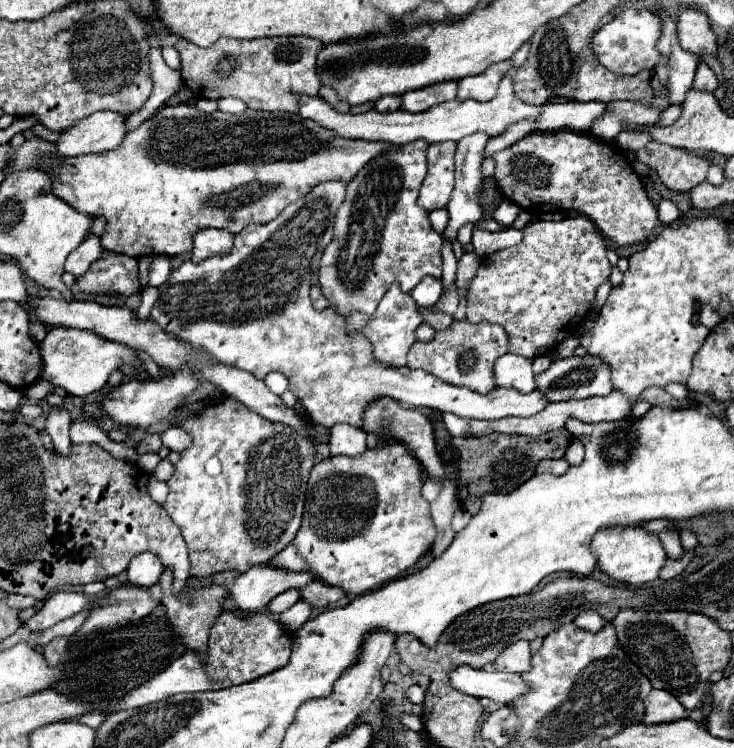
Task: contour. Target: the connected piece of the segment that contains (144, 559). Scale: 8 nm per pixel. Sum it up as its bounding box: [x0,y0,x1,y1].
[126,553,164,587]

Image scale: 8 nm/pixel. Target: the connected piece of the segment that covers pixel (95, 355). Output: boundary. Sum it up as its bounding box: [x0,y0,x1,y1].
[40,327,138,397]

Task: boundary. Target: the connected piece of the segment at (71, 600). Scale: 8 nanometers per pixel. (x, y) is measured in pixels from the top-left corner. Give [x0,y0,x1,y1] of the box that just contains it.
[24,593,88,633]

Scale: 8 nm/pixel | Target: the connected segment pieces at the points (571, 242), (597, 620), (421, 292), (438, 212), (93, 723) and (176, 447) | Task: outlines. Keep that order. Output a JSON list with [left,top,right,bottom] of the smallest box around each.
[[466,217,610,359],[574,611,606,633],[410,277,442,307],[430,209,448,233],[69,713,105,729],[162,427,192,451]]

